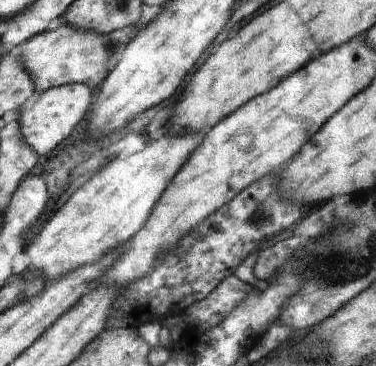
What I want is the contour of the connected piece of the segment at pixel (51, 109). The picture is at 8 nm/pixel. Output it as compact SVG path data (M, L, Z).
M67 84L55 86L40 92L40 96L29 105L20 107L21 133L33 151L40 155L47 155L53 151L63 139L73 133L77 123L87 115L91 107L91 89L87 84Z

